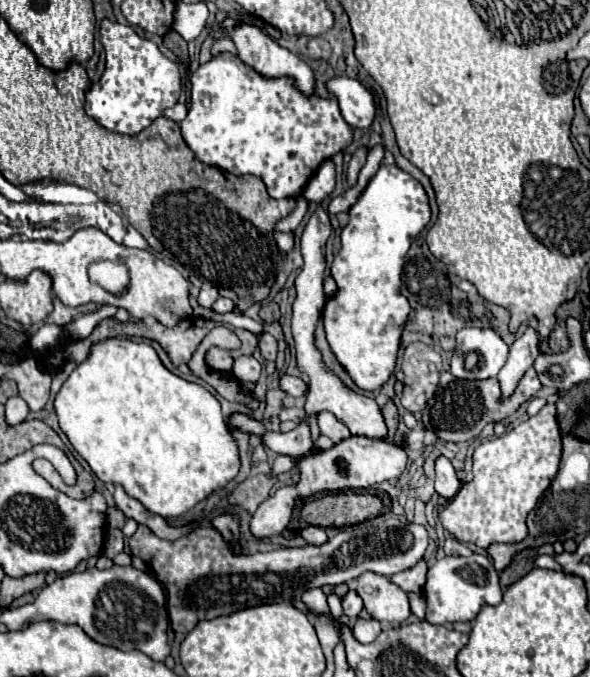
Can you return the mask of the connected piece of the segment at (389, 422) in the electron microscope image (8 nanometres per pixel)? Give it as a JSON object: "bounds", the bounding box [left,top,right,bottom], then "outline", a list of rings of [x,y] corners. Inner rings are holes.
{"bounds":[382,401,400,444],"outline":[[[389,401],[384,408],[382,408],[382,415],[386,420],[386,426],[388,426],[388,442],[394,442],[394,444],[400,444],[398,438],[396,438],[396,428],[399,424],[399,415],[394,402]]]}

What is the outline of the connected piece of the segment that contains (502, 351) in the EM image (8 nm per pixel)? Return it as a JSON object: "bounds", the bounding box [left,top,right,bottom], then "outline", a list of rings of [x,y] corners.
{"bounds":[450,328,508,380],"outline":[[[462,328],[456,334],[450,372],[464,380],[494,378],[506,358],[508,344],[494,328]]]}

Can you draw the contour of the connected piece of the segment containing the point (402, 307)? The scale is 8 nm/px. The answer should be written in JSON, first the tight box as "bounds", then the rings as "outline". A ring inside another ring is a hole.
{"bounds":[322,164,430,392],"outline":[[[396,164],[380,166],[380,170],[372,176],[366,190],[358,198],[358,202],[350,208],[350,220],[340,236],[342,250],[334,258],[330,268],[338,290],[334,296],[326,300],[322,310],[322,320],[324,320],[326,340],[336,360],[350,374],[354,384],[364,392],[380,390],[394,372],[402,326],[410,312],[408,300],[400,294],[400,274],[404,266],[404,256],[412,240],[428,224],[428,220],[430,220],[430,206],[422,184],[404,170],[400,170]]]}

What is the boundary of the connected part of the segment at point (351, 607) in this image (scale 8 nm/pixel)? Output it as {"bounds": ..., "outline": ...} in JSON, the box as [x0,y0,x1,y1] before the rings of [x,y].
{"bounds":[342,590,360,618],"outline":[[[348,590],[348,592],[342,596],[342,608],[344,608],[344,614],[346,614],[346,616],[356,618],[356,616],[360,614],[360,596],[358,596],[358,592]]]}

